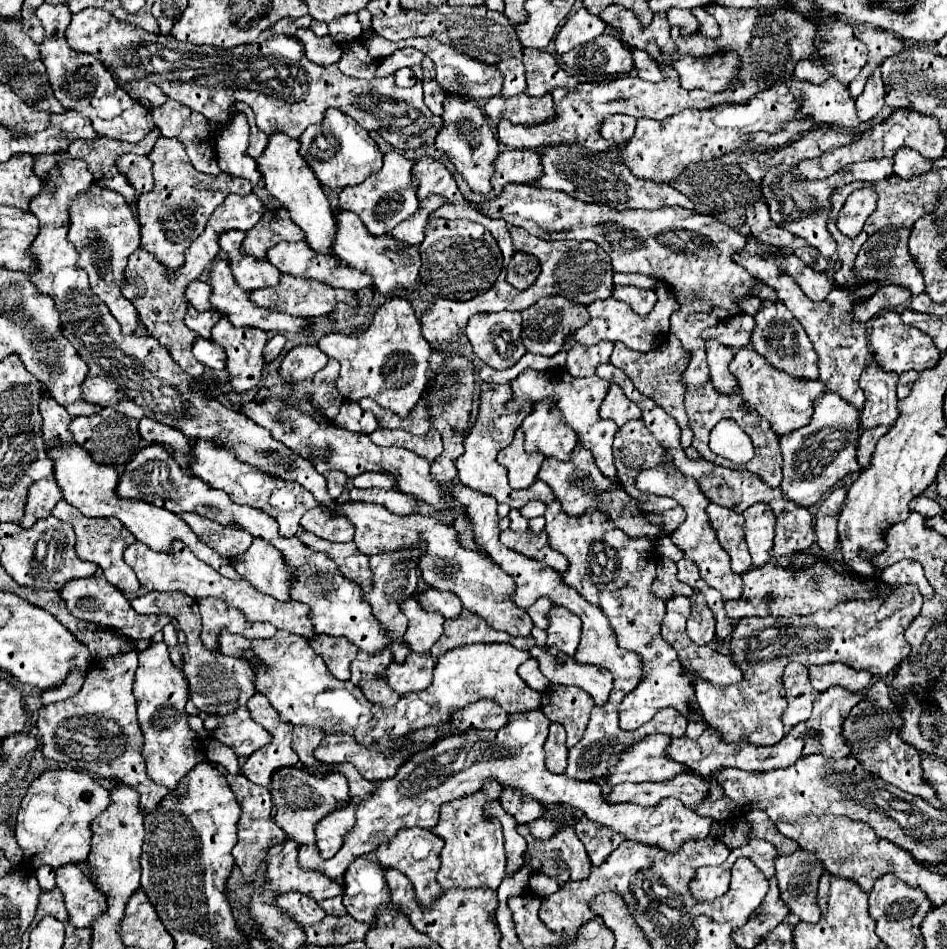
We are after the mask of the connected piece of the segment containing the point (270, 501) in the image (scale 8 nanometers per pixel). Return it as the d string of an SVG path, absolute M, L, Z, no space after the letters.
M207 438L195 440L195 444L191 446L191 454L193 454L191 472L197 478L201 478L205 484L209 484L215 490L223 490L233 502L247 504L251 508L263 510L265 514L273 516L279 524L281 536L285 536L285 538L295 536L295 532L299 530L299 520L307 510L319 508L319 502L307 490L303 490L297 482L287 482L287 480L269 476L269 474L237 460L237 456L231 450L215 444Z

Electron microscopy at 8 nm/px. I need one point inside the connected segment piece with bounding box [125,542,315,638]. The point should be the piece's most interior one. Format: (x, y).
(179, 571)

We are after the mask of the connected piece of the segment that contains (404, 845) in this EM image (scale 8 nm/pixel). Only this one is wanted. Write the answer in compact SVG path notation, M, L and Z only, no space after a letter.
M401 828L401 832L397 832L397 836L385 844L381 844L381 848L377 848L377 860L381 866L391 866L397 868L399 872L403 872L413 884L415 884L415 896L417 902L421 906L429 906L437 900L437 896L441 894L441 886L437 884L437 868L441 866L439 862L439 854L443 848L443 840L439 836L435 836L429 830L423 828Z

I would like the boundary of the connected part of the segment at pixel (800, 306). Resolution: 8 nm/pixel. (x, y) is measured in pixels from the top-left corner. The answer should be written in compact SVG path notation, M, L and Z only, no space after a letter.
M745 224L735 228L737 232L741 232L747 238L747 244L741 252L737 252L733 256L733 260L737 260L737 264L741 264L753 278L763 280L763 284L771 286L779 300L793 312L793 316L805 326L817 354L819 354L819 380L833 392L837 392L839 396L843 396L847 402L851 402L855 408L863 408L863 390L859 388L859 376L865 370L865 366L871 362L871 348L869 348L869 340L867 340L867 330L865 324L853 324L853 320L849 320L849 308L853 308L853 302L849 298L849 292L845 290L833 290L829 294L829 298L825 302L813 302L809 300L801 288L797 286L797 282L781 272L779 264L775 260L765 260L763 252L777 252L777 256L789 256L793 254L793 250L789 248L777 248L777 246L769 246L759 242L757 238L751 236L749 228Z

